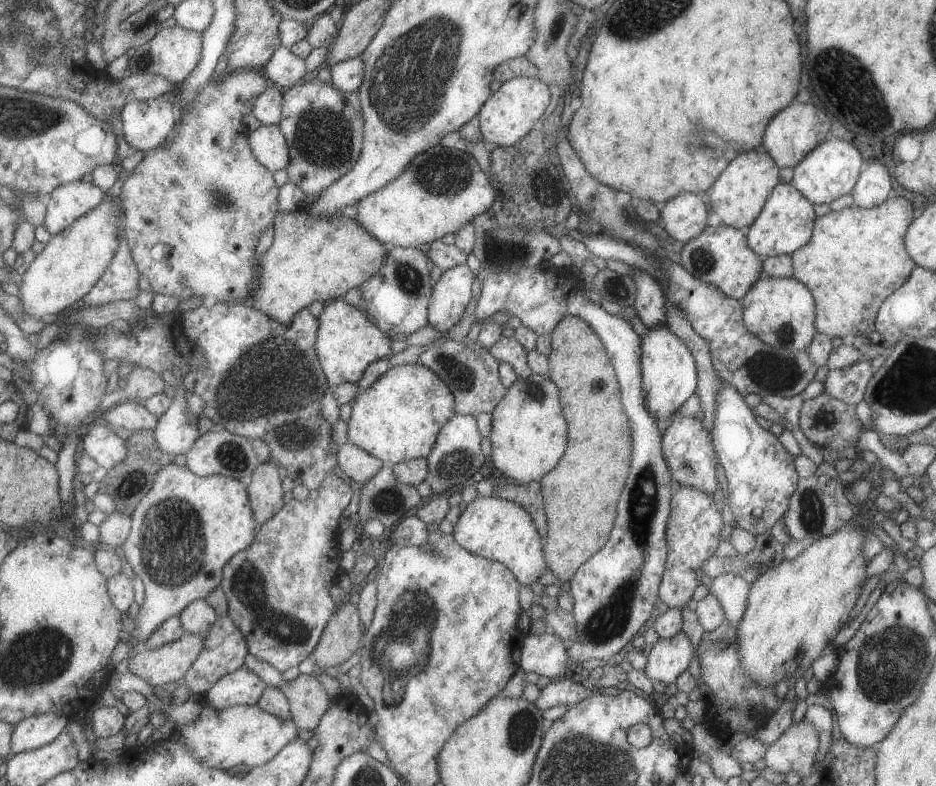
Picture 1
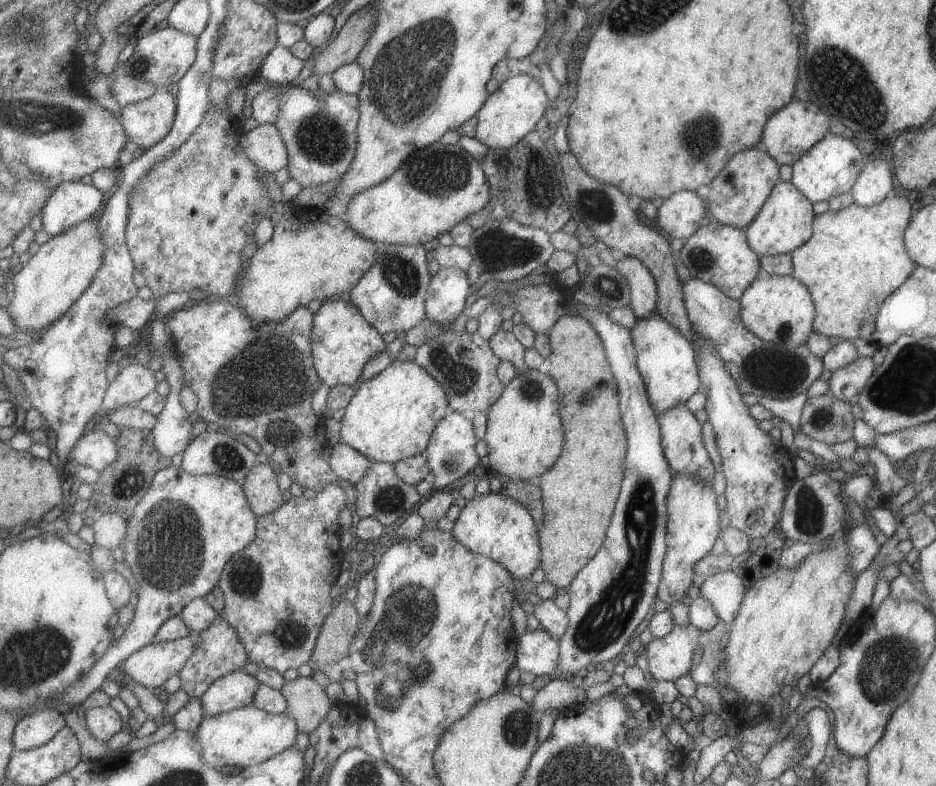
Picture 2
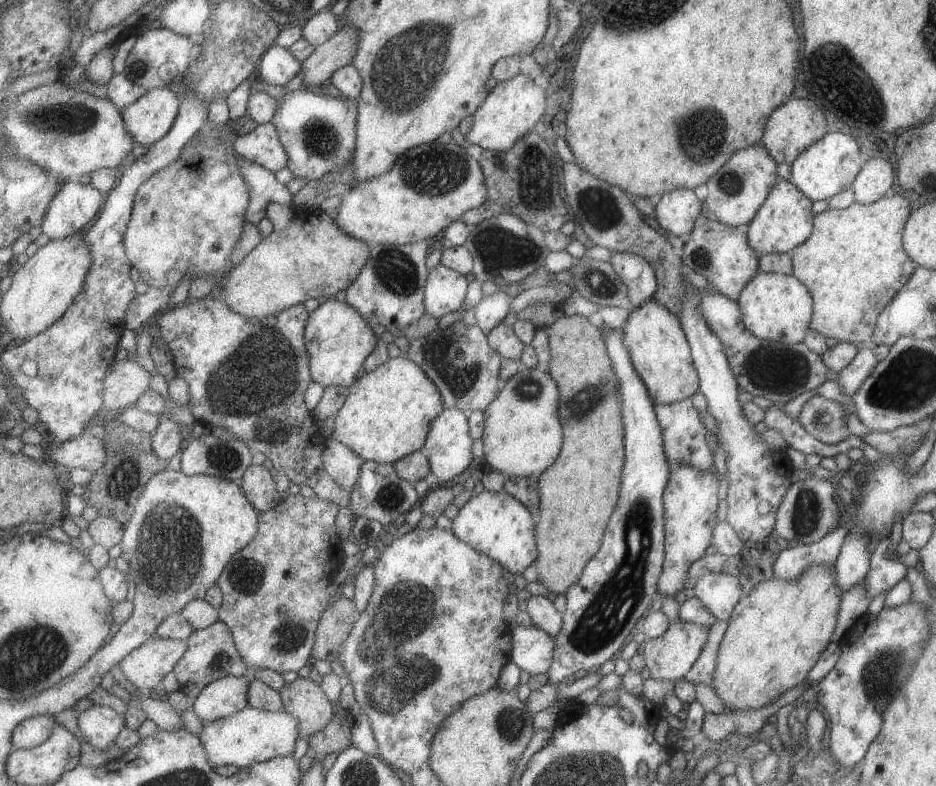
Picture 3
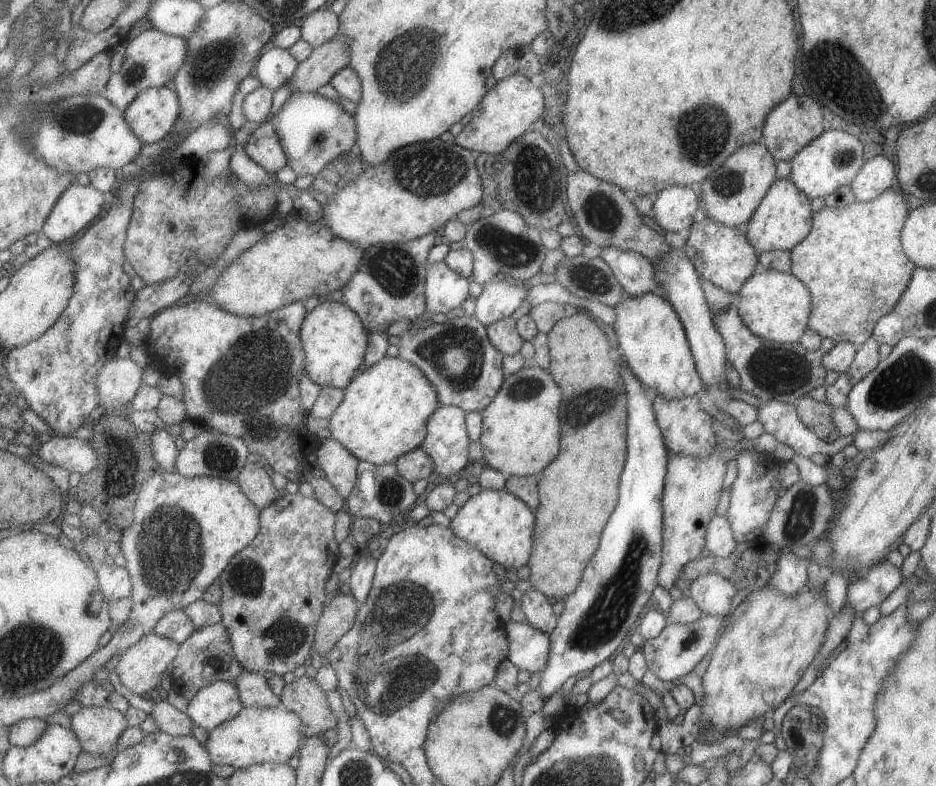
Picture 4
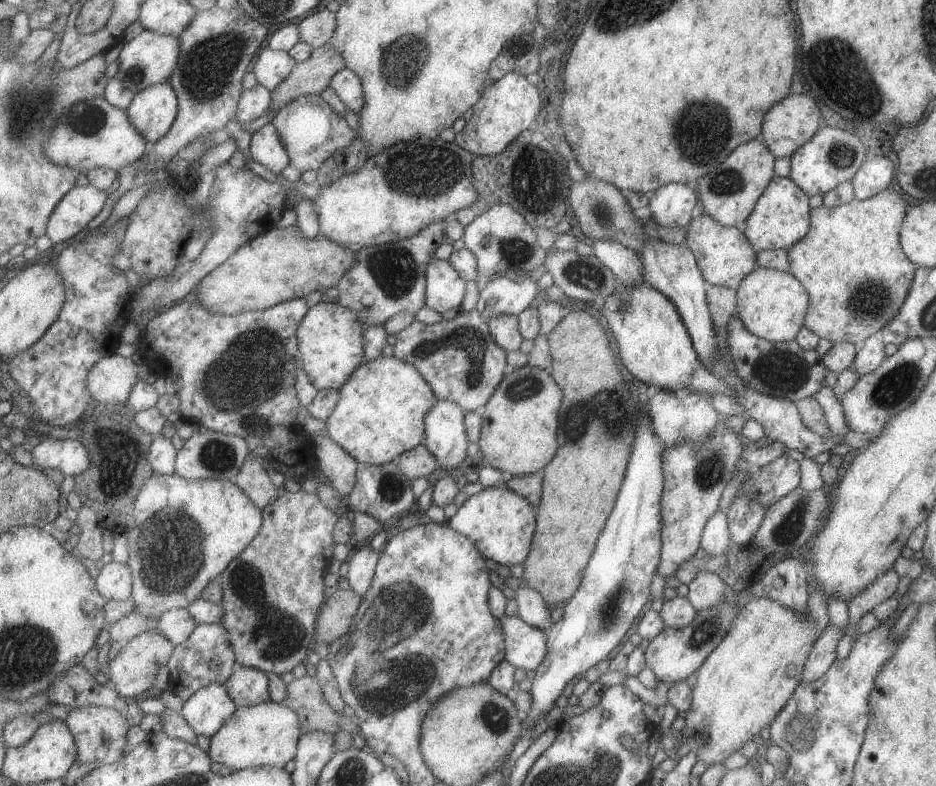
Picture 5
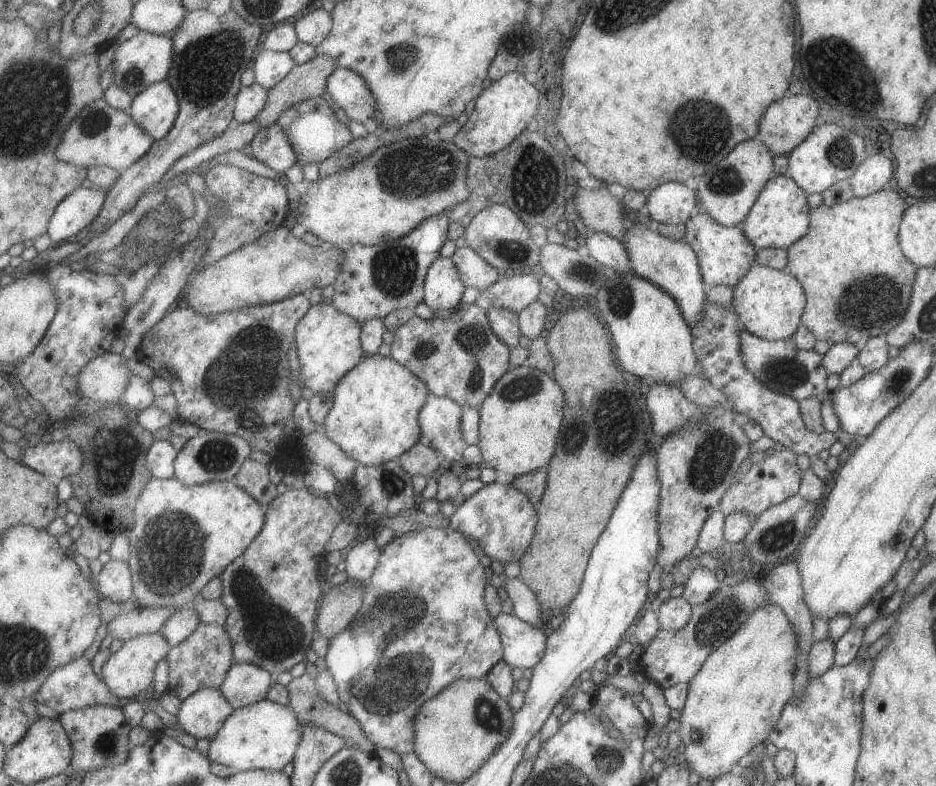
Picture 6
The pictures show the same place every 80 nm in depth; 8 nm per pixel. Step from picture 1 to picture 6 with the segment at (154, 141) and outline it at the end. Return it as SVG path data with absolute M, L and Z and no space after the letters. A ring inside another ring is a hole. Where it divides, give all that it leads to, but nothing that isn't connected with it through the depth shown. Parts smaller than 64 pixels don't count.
M168 80L160 81L134 98L130 114L157 142L165 139L177 123L180 98Z

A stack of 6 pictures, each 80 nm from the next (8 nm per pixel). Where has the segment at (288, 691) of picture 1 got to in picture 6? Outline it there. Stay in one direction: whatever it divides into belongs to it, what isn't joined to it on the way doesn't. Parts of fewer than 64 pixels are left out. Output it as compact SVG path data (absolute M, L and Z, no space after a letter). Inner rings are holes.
M305 674L299 678L294 678L288 684L288 688L290 691L290 706L297 712L297 716L300 717L302 725L313 724L313 726L323 726L323 728L327 728L331 732L344 737L351 745L359 747L365 752L376 752L376 745L369 740L362 725L357 721L357 718L351 712L343 712L341 708L329 704L319 694L315 677L313 678L313 676Z

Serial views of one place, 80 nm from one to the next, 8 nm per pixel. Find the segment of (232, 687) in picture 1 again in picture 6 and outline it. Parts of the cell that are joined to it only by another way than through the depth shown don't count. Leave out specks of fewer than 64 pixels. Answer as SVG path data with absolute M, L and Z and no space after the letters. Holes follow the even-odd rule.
M205 688L182 702L177 720L179 726L193 738L212 740L234 710L220 688Z

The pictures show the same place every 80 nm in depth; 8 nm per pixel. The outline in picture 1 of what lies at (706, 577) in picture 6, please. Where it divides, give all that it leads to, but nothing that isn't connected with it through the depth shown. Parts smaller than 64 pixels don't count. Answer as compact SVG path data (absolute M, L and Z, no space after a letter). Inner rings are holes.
M727 573L716 576L707 590L717 597L725 620L734 627L742 619L751 583L742 575Z

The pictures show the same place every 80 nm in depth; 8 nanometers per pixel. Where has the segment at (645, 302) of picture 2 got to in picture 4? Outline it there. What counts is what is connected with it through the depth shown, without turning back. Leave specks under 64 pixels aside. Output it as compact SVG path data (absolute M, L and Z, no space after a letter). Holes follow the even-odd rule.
M605 246L601 247L598 260L611 268L618 285L626 295L641 296L645 292L656 291L653 265L641 254Z

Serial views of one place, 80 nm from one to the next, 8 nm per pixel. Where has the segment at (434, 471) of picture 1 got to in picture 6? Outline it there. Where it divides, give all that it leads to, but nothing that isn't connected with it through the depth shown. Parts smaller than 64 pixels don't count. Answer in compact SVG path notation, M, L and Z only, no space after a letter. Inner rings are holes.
M432 393L421 410L420 424L424 441L447 461L456 462L464 458L469 446L461 432L463 410L453 398Z

